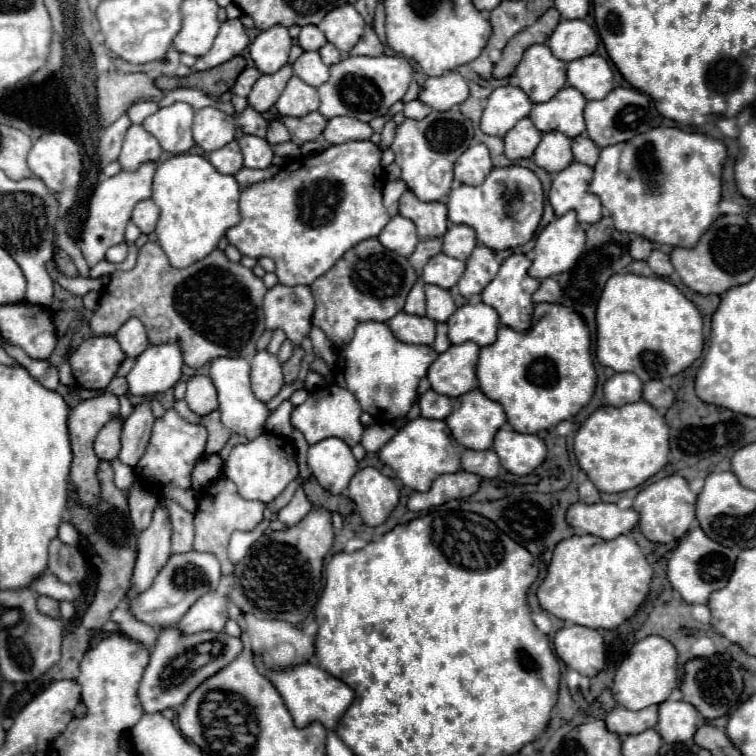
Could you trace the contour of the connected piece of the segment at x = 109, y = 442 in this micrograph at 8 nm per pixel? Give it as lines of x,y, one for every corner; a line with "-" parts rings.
113,418
107,426
101,428
101,432
95,438
95,454
101,460
115,460
121,450
121,420

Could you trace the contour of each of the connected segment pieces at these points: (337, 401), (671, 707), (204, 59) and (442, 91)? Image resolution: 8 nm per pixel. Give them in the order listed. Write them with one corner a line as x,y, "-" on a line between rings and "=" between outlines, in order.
331,384
331,386
309,392
309,398
291,412
291,424
305,436
305,440
309,444
321,442
323,438
337,436
343,442
347,442
349,446
355,446
361,442
361,436
365,430
359,422
359,416
361,416
361,406
359,406
357,398
349,390
345,390
345,388
339,390
337,384
=
661,702
657,732
665,742
687,742
695,736
701,722
699,712
689,702
=
239,18
225,20
213,42
213,48
205,56
201,56
191,70
199,72
199,70
215,68
215,66
231,60
233,56
241,54
247,48
247,44
249,44
249,36
247,36
247,30
241,24
241,20
=
447,72
437,78
427,78
419,92
419,100
435,110
451,110
467,100
469,88
461,74

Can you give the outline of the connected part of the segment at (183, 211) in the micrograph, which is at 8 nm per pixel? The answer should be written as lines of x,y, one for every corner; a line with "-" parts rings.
177,154
159,164
153,176
151,200
161,208
155,232
171,266
187,268
217,248
221,236
241,218
239,194
241,188
235,176
219,174
211,162
199,154

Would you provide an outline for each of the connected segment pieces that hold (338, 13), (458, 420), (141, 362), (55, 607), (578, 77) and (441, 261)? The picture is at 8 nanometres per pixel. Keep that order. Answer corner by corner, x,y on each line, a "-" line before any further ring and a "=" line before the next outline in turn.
345,4
331,10
319,24
319,30
341,52
349,52
357,44
357,40
363,34
363,28
365,20
361,18
361,14
355,10
353,4
=
479,388
455,398
453,412
447,416
451,436
469,450
487,450
495,432
505,424
505,410
489,400
=
177,342
149,346
127,374
129,392
135,396
169,390
181,378
183,354
=
39,596
37,598
37,608
41,614
49,616
49,618
59,618
59,602
53,600
53,598
47,598
47,596
=
597,54
569,62
567,84
577,88
587,100
605,98
613,90
613,70
609,62
=
437,254
425,264
421,278
427,284
435,284
435,286
449,290
459,282
463,270
465,270
465,262
451,258
447,254

